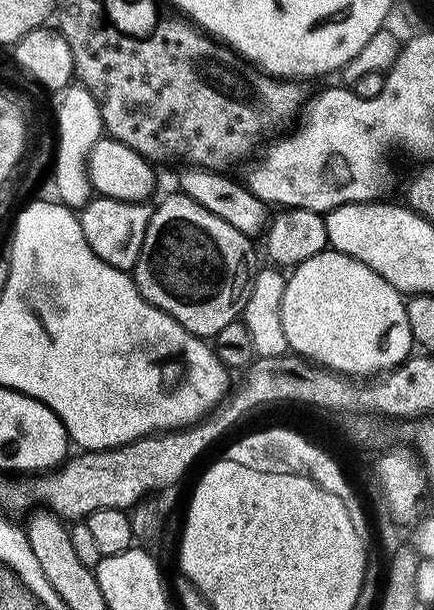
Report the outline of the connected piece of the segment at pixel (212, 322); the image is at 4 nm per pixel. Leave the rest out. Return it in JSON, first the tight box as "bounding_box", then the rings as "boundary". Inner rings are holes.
{"bounding_box":[131,193,251,340],"boundary":[[[172,193],[161,203],[153,206],[147,236],[143,240],[143,248],[131,277],[137,284],[137,290],[151,305],[171,316],[197,338],[213,340],[217,333],[231,321],[237,320],[242,313],[243,299],[247,294],[246,287],[251,282],[251,270],[249,274],[251,239],[243,236],[236,228],[231,228],[227,220],[219,220],[219,216],[195,204],[195,200],[191,200],[186,194]]]}

